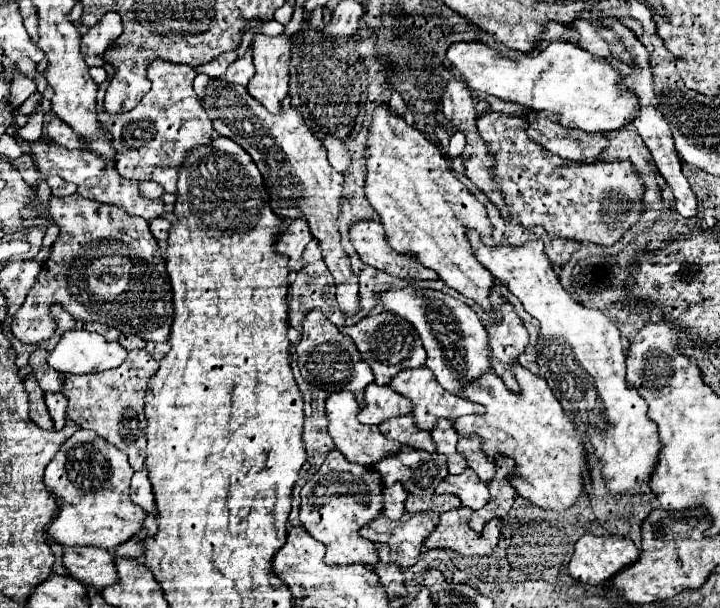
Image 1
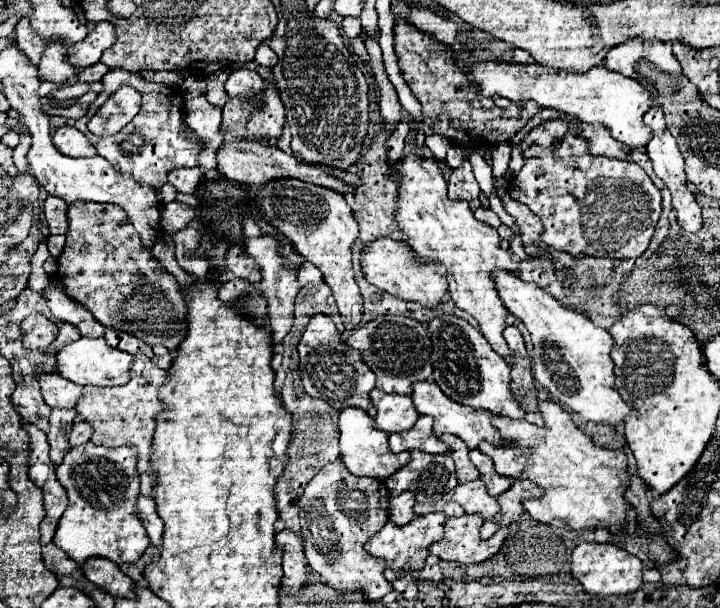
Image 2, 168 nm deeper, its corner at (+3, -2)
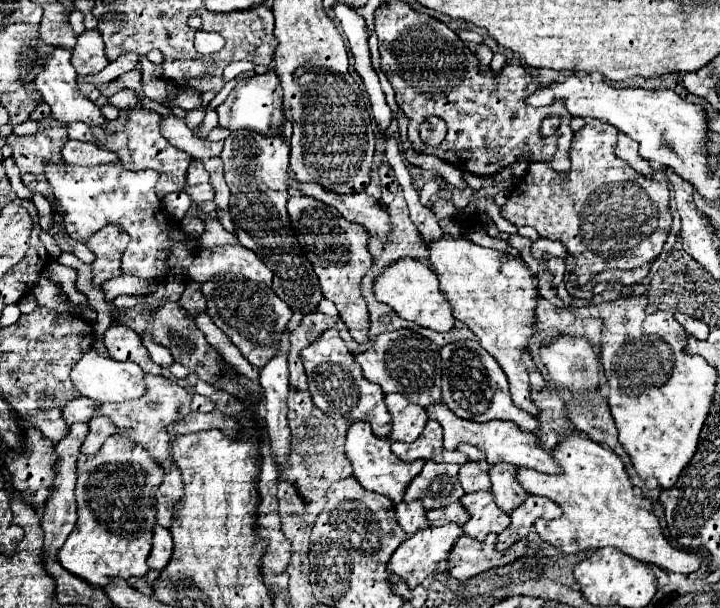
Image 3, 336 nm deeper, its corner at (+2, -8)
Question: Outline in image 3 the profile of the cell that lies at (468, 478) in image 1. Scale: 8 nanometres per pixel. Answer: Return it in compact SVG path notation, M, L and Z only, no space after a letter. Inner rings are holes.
M475 491L461 497L461 505L467 509L471 519L463 525L465 533L473 539L483 541L489 533L501 533L509 525L511 517L503 513L489 491Z

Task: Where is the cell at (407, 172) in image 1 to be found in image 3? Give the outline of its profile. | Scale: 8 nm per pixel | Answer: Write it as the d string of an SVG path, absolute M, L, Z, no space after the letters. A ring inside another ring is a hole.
M443 233L441 239L437 241L429 241L427 243L429 249L429 263L433 267L433 271L439 277L439 285L445 291L451 307L453 307L453 317L463 321L479 339L481 347L487 349L495 361L501 365L501 369L505 371L507 379L509 379L509 389L511 389L511 397L513 403L525 411L529 411L531 415L537 415L535 405L531 403L531 393L529 393L529 375L525 365L521 363L521 351L527 347L527 339L533 335L533 323L535 323L535 297L537 297L537 277L527 269L527 265L521 261L521 257L511 255L507 251L501 249L485 249L477 243L473 243L467 237L453 237Z

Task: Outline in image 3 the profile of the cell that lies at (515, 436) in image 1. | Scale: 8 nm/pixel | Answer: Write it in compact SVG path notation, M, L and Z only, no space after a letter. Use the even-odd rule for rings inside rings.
M583 431L579 433L567 433L567 437L563 437L557 447L551 451L553 459L557 461L557 465L563 467L563 473L559 475L547 475L547 473L539 473L539 471L529 471L529 469L521 469L517 467L517 479L519 485L529 491L531 495L543 495L549 497L551 501L555 501L561 509L563 515L559 519L541 519L535 521L535 531L539 533L539 537L543 541L549 541L551 545L555 545L557 549L561 549L563 553L579 553L585 549L599 549L599 547L615 547L619 551L623 551L625 555L637 559L637 561L645 561L645 563L653 563L665 571L671 573L693 573L699 569L701 565L701 557L695 553L687 553L687 551L679 551L677 547L673 547L661 533L659 521L655 517L655 513L651 511L651 501L645 497L637 497L635 489L629 481L629 475L625 471L625 465L621 461L621 457L611 451L609 447L603 447L601 443L595 443L593 439L589 439Z

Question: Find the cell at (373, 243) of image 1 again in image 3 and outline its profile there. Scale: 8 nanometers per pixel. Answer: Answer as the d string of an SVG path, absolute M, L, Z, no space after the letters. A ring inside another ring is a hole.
M411 257L393 261L379 273L379 277L375 277L373 291L375 291L377 301L389 305L399 317L413 321L421 327L429 327L435 331L449 331L455 325L451 305L449 305L445 293L441 293L441 289L439 289L437 275L423 261L417 261Z

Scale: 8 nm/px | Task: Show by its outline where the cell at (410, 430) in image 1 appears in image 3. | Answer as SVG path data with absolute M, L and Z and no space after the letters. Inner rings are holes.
M427 421L421 437L413 443L393 443L391 451L401 461L415 461L415 459L431 459L437 463L457 463L463 465L467 461L467 455L459 451L445 451L443 449L443 433L441 425L437 421Z

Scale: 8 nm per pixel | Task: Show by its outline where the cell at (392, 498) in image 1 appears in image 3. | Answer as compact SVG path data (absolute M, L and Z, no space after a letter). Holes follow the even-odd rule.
M403 501L403 503L395 505L395 515L397 515L397 521L399 521L401 529L407 535L413 535L419 529L425 529L429 525L421 501L413 501L413 503L405 503Z

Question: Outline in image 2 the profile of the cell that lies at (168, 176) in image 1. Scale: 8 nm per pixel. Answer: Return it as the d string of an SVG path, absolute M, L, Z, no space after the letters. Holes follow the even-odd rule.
M194 167L194 169L176 169L168 175L168 183L172 183L178 193L196 193L200 183L206 179L204 171L200 167Z

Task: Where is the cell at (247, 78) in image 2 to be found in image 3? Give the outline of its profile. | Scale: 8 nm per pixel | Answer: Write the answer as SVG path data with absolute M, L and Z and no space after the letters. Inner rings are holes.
M267 71L263 75L253 75L245 81L239 81L237 87L229 93L227 101L217 107L219 113L219 125L235 131L235 129L251 129L261 135L273 135L281 133L281 123L283 123L283 105L281 105L283 91L279 87L279 79L275 71Z

